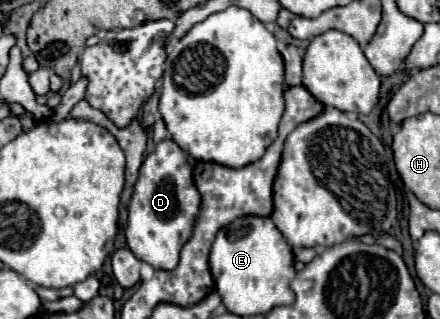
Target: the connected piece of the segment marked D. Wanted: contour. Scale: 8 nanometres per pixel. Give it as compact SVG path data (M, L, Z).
M167 138L155 146L139 168L139 178L129 204L125 237L129 250L153 268L173 270L179 264L183 244L193 234L201 206L201 194L193 182L193 166L195 158Z

